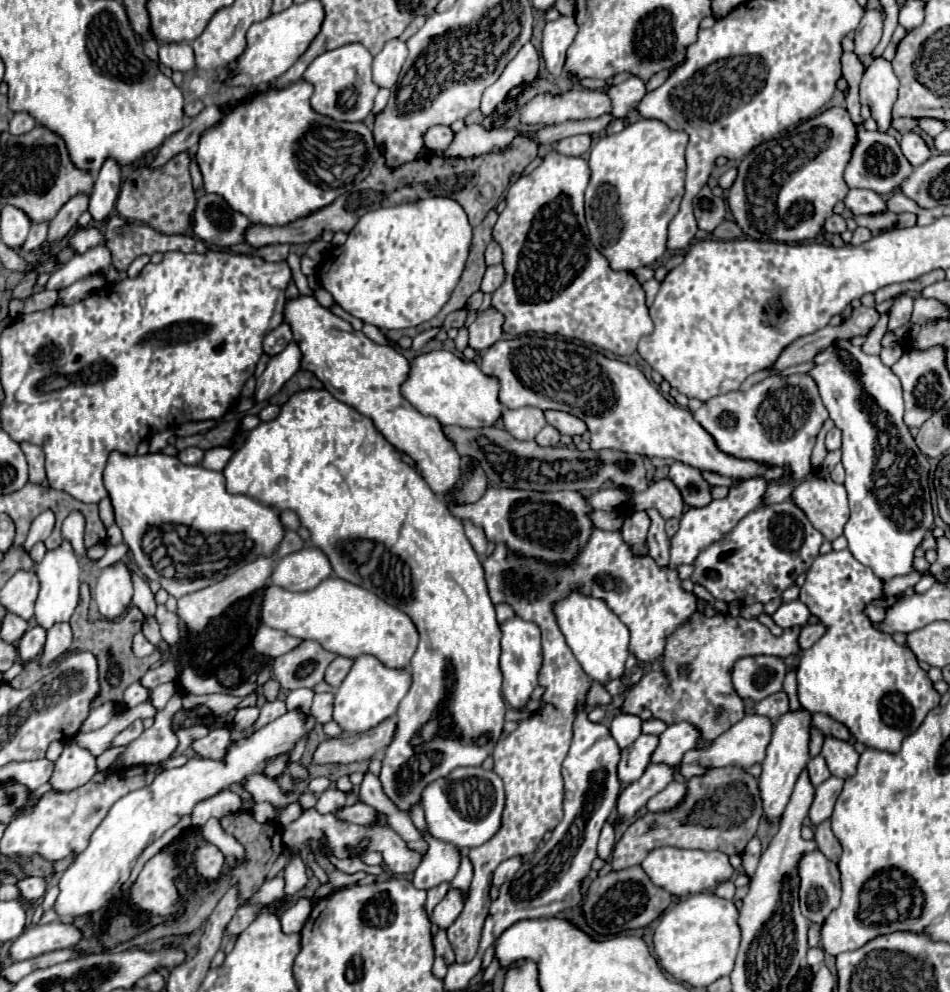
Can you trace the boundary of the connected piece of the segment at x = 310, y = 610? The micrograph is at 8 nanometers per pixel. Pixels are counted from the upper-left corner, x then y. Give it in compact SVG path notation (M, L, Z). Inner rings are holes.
M270 577L267 588L263 590L261 622L267 624L267 626L271 626L271 628L285 630L289 636L295 636L295 638L299 638L299 640L315 640L315 642L319 642L321 646L325 646L325 650L331 650L331 652L335 652L335 654L341 654L341 656L347 656L347 658L357 658L359 654L371 654L371 656L375 656L379 662L383 662L387 668L403 668L403 670L409 668L409 662L411 662L411 656L415 654L417 638L419 638L419 636L417 636L417 628L413 626L413 622L411 622L411 618L409 618L407 614L401 614L401 610L389 606L387 602L383 602L381 598L377 598L373 592L369 592L369 590L365 590L365 588L361 588L361 586L355 586L355 584L351 584L351 582L345 582L345 580L341 580L341 578L325 578L317 588L313 588L313 590L309 590L309 592L289 592L289 590L285 590L285 588L273 586Z

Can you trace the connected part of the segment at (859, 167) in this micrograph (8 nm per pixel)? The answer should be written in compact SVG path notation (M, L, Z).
M861 130L857 132L857 142L853 146L851 160L845 168L845 182L849 188L869 188L877 194L891 194L901 184L901 178L907 178L911 170L913 166L909 166L893 136Z

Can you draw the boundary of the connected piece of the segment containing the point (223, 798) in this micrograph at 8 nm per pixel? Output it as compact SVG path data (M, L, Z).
M221 790L219 794L201 800L199 804L195 804L191 818L193 818L193 826L201 828L209 818L223 818L227 814L235 814L241 806L241 798L231 792L231 790Z

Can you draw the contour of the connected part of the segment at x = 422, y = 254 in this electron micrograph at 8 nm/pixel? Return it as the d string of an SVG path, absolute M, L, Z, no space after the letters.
M425 198L421 202L377 208L359 218L343 246L333 248L319 266L319 282L351 316L381 330L419 326L449 300L465 268L471 224L457 202Z

